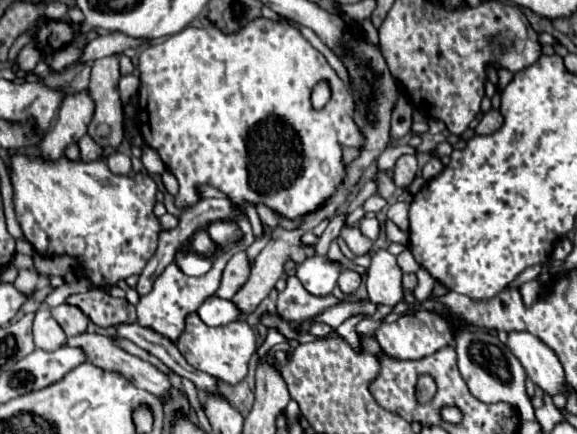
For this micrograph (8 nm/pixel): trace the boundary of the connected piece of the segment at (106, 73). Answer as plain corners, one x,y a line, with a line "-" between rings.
107,56
93,62
89,94
95,102
95,114
91,118
91,126
87,126
87,134
99,146
119,148
123,142
123,106
117,92
119,82
119,58

